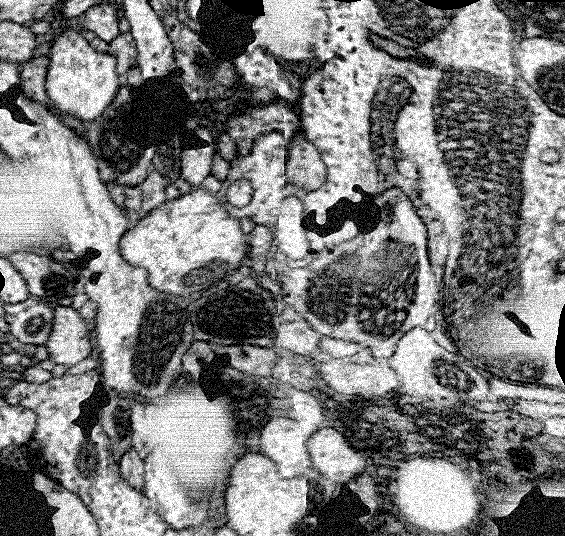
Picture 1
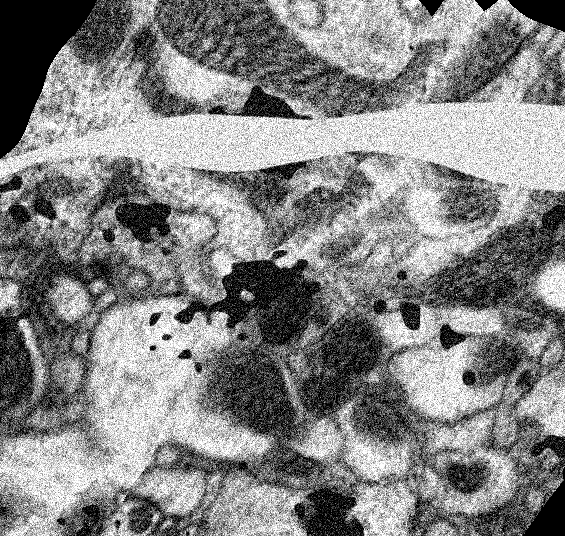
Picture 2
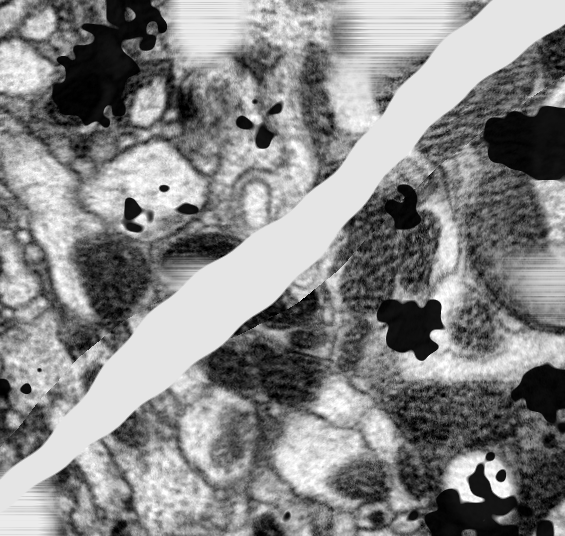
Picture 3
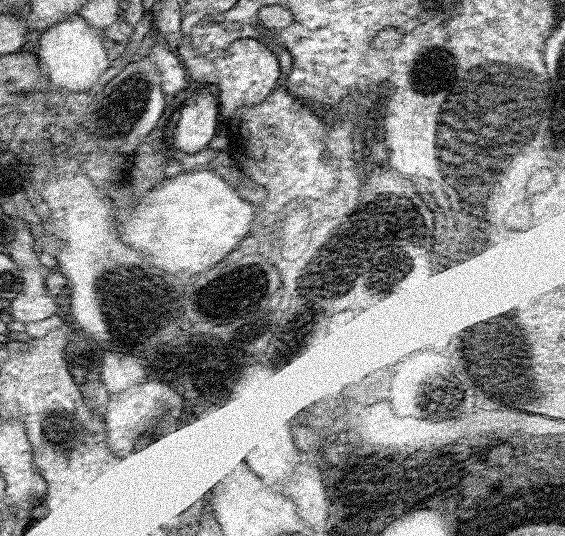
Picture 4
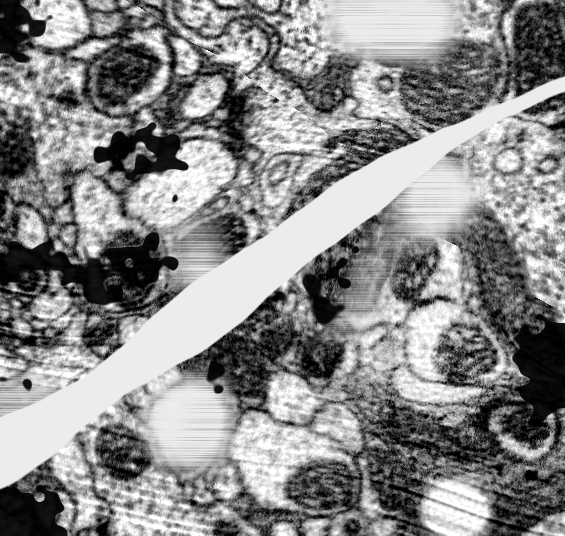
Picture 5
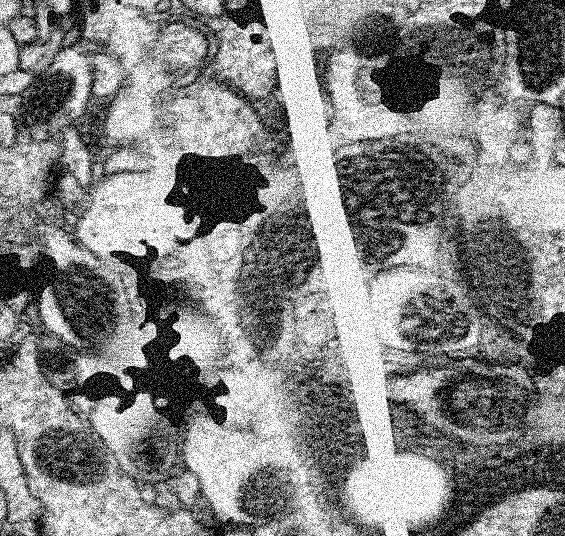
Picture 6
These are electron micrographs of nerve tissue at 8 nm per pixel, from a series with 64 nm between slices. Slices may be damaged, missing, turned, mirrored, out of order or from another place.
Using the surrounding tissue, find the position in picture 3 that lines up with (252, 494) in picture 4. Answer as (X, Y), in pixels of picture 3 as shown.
(314, 431)

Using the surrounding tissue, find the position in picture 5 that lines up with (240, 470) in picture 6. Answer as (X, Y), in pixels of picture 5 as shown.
(287, 459)

